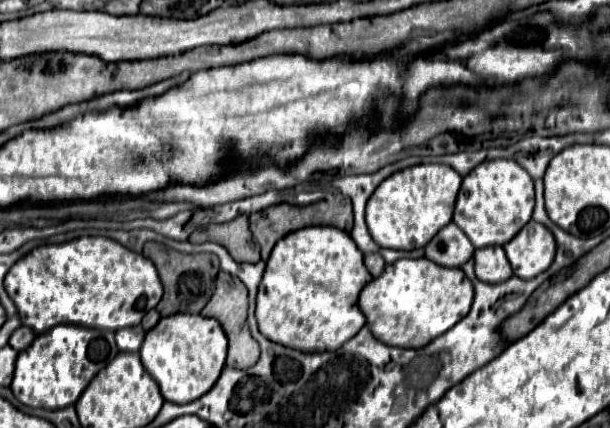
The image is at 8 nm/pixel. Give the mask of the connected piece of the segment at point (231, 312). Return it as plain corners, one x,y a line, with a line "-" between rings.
219,272
217,280
215,280
215,292
213,292
211,300
207,302
207,306
201,310
201,314
219,320
219,324
223,326
223,330
229,338
229,350
227,350
227,366
229,368
249,368
257,362
259,344
253,340
253,336
249,334
249,328
245,326
245,320
247,320
247,288
239,278
227,274
227,272

